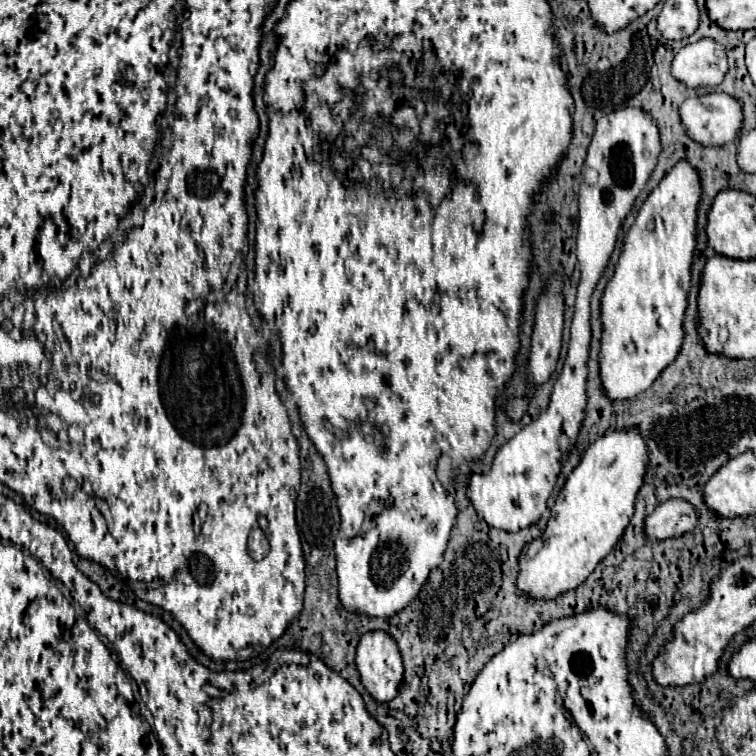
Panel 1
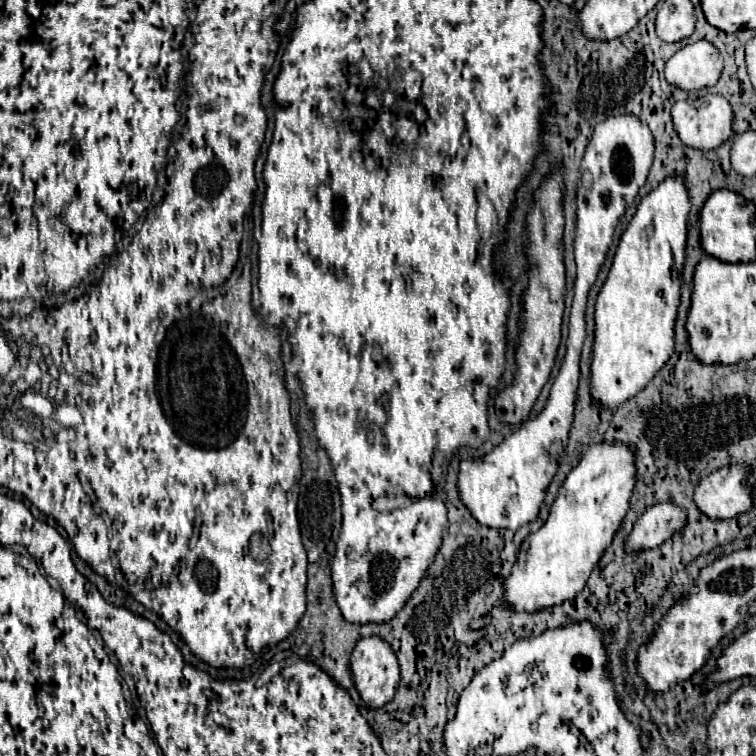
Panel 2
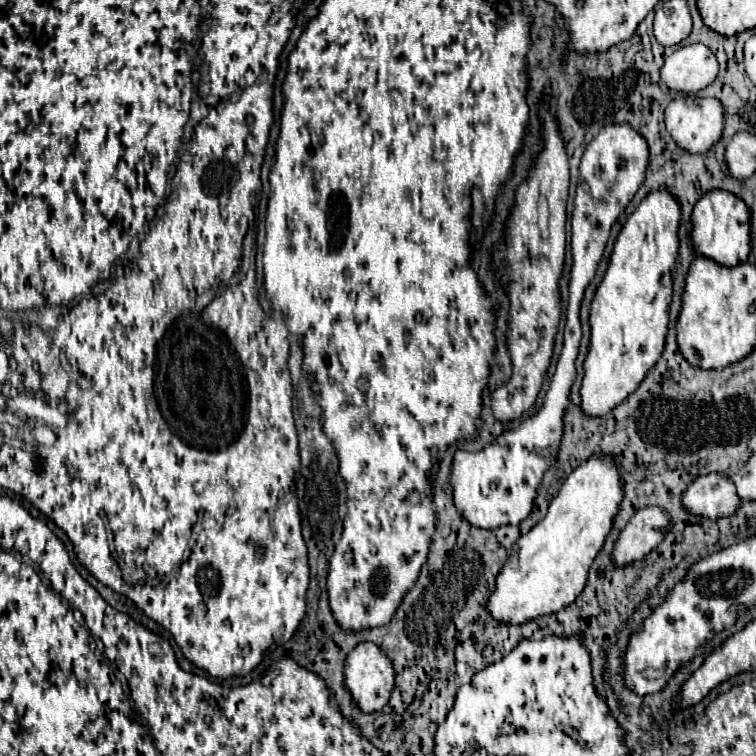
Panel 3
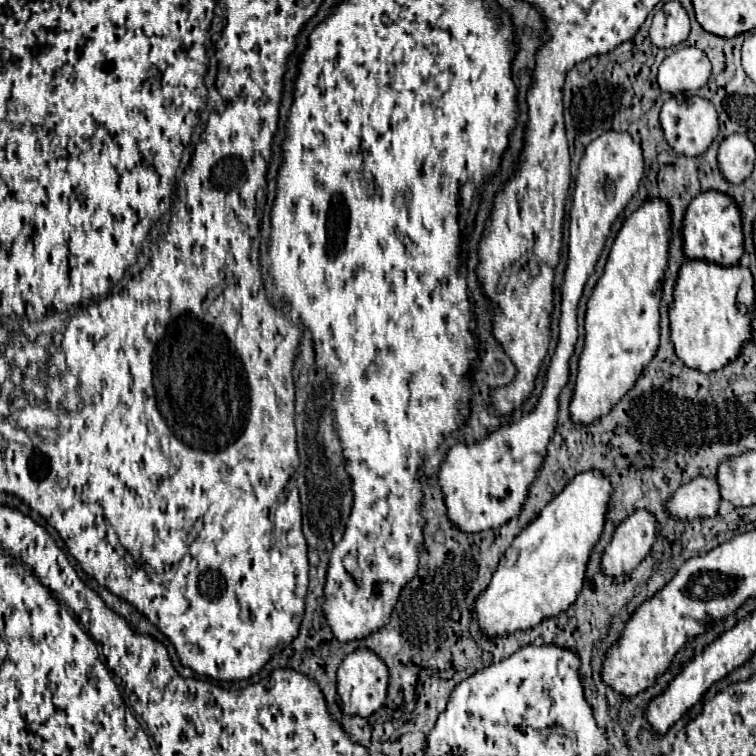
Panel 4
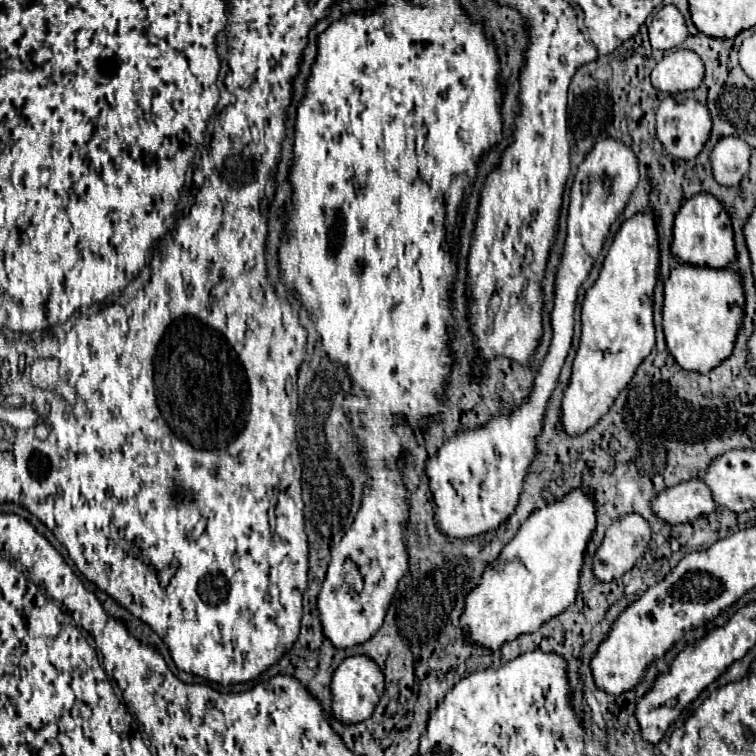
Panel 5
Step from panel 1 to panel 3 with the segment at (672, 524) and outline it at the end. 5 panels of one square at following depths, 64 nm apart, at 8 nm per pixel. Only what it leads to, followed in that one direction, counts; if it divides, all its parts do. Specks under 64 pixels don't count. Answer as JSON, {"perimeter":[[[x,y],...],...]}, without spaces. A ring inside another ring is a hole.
{"perimeter":[[[650,506],[638,510],[632,520],[620,530],[612,550],[612,564],[616,568],[640,562],[650,550],[654,550],[668,530],[668,518],[662,508]]]}

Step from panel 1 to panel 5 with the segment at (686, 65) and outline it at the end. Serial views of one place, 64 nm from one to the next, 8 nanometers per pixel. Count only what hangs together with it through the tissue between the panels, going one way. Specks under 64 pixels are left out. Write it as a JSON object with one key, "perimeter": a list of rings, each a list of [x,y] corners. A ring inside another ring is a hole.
{"perimeter":[[[668,50],[650,74],[652,86],[660,92],[686,92],[700,86],[704,76],[702,60],[690,50]]]}

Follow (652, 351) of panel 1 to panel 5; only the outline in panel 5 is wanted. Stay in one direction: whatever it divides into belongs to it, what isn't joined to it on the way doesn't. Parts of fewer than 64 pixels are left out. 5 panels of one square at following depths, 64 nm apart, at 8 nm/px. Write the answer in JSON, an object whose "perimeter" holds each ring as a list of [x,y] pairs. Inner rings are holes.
{"perimeter":[[[636,214],[622,222],[604,258],[598,280],[586,290],[580,314],[580,346],[560,406],[560,422],[568,436],[584,434],[608,412],[618,392],[632,380],[636,368],[654,346],[652,292],[658,268],[658,232],[654,218],[656,214]]]}

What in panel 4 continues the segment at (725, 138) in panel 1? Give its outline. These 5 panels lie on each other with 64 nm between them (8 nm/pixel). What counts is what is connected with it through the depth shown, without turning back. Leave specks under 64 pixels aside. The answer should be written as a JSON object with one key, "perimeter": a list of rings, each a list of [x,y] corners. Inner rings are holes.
{"perimeter":[[[690,96],[686,102],[678,102],[676,98],[668,98],[660,112],[660,126],[664,132],[664,140],[668,140],[668,146],[678,156],[700,156],[706,152],[706,148],[712,144],[718,132],[718,116],[714,106],[700,98]]]}

